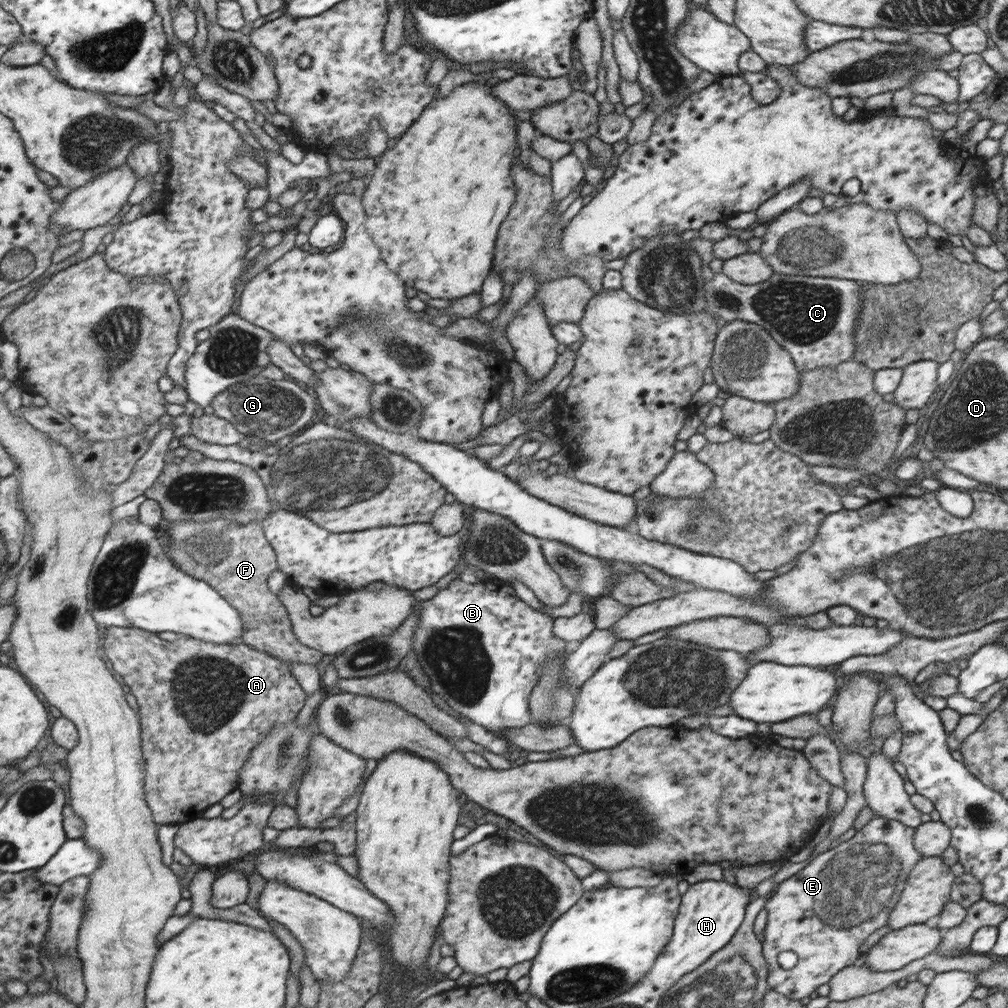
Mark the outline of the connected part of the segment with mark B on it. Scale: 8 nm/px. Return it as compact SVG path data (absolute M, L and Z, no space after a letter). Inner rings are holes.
M457 576L443 588L439 590L433 598L430 600L425 600L425 602L420 602L421 608L419 608L419 622L417 622L417 628L412 635L411 651L415 654L417 659L417 664L421 667L421 670L427 675L429 679L429 686L431 692L435 692L437 696L443 699L443 702L459 712L462 716L466 717L471 721L485 730L491 732L493 736L497 736L506 740L505 730L517 730L519 728L525 727L530 723L529 716L529 698L530 690L534 688L535 683L538 681L538 676L542 673L542 670L547 668L547 662L551 662L553 658L559 658L563 656L569 650L570 644L560 638L557 638L553 634L553 620L549 616L545 616L545 613L541 614L535 612L525 606L519 598L514 593L514 590L508 583L499 581L499 579L494 578L492 580L477 581L475 584L465 584L461 582L461 579Z

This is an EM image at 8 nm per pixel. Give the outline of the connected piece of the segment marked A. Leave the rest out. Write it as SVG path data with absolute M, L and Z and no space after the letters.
M107 627L104 629L106 638L104 640L104 648L102 653L109 658L111 669L120 677L121 681L131 686L133 694L137 696L141 706L149 706L149 708L141 708L141 722L143 722L143 754L147 758L146 772L146 796L149 805L152 807L154 819L159 825L162 824L182 824L193 822L195 819L203 818L204 810L211 810L211 806L220 803L230 792L237 790L240 784L240 772L246 762L250 760L251 753L264 740L271 731L279 725L285 725L291 721L295 721L299 710L305 706L308 694L298 683L297 677L284 661L277 659L273 655L269 655L264 651L251 648L245 644L237 645L217 645L210 642L203 642L193 637L183 637L176 641L169 642L161 640L157 633L151 633L142 629L125 629L123 627Z

